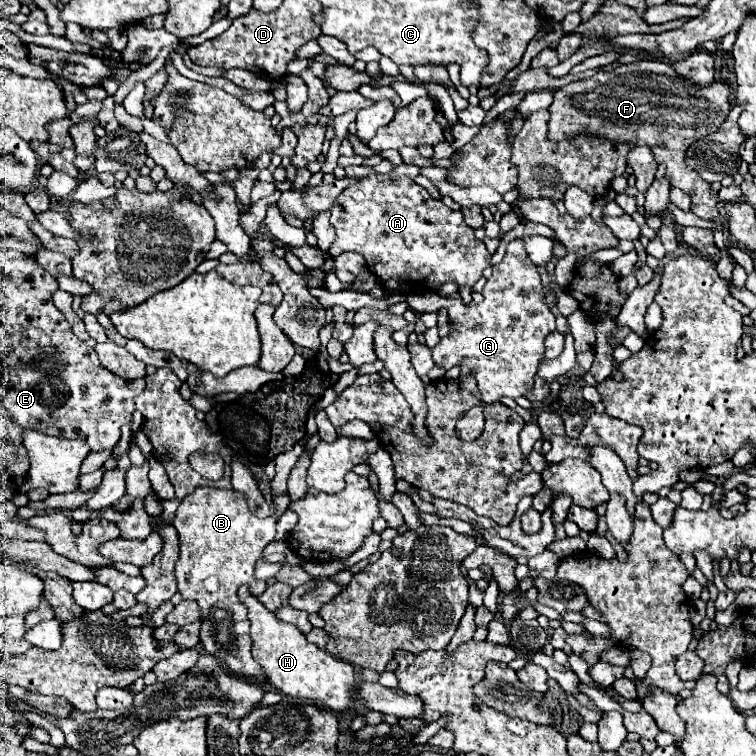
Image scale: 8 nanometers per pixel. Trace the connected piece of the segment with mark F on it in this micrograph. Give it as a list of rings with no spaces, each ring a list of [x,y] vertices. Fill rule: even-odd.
[[[642,60],[636,64],[618,64],[610,72],[598,72],[594,78],[572,82],[554,92],[554,102],[548,109],[552,116],[549,120],[550,138],[552,140],[570,140],[572,136],[576,136],[576,132],[584,130],[584,132],[608,136],[610,140],[618,140],[618,142],[632,140],[634,144],[646,144],[652,148],[656,162],[666,164],[666,174],[670,176],[672,186],[684,190],[692,198],[690,210],[704,220],[716,220],[720,216],[718,208],[716,208],[716,204],[720,202],[718,192],[712,192],[710,184],[706,180],[702,180],[702,176],[698,172],[688,168],[684,160],[686,160],[686,150],[696,140],[700,140],[720,128],[720,124],[726,120],[728,112],[734,106],[732,102],[734,102],[732,88],[722,80],[714,80],[712,84],[700,88],[700,86],[692,84],[690,80],[684,80],[684,76],[678,78],[678,72],[666,62]]]

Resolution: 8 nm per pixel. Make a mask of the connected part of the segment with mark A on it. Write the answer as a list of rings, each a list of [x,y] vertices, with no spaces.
[[[370,174],[356,184],[348,186],[330,208],[330,224],[336,230],[336,240],[328,254],[332,258],[342,252],[358,252],[366,258],[372,274],[380,280],[382,288],[388,292],[426,292],[438,290],[444,282],[454,280],[458,286],[474,286],[480,280],[486,266],[490,266],[490,252],[484,242],[474,236],[474,230],[464,224],[462,212],[450,210],[442,200],[434,200],[422,186],[414,184],[412,178],[392,178],[390,174]]]

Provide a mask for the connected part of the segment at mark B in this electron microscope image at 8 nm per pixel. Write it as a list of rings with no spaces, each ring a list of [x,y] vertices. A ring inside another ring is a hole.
[[[196,488],[188,494],[172,520],[172,526],[178,530],[180,540],[180,558],[176,562],[178,592],[182,598],[194,598],[202,612],[202,632],[200,640],[208,654],[216,656],[226,668],[252,678],[266,680],[264,670],[252,658],[252,640],[246,618],[246,608],[238,600],[238,588],[246,584],[252,594],[262,594],[266,582],[254,578],[256,560],[262,556],[262,550],[276,536],[276,522],[282,514],[274,510],[266,520],[256,518],[244,500],[244,494],[236,490],[218,490],[218,488]]]

